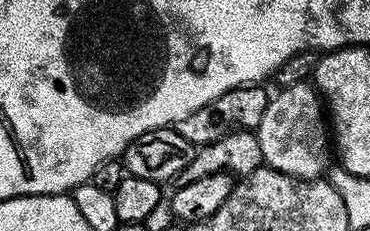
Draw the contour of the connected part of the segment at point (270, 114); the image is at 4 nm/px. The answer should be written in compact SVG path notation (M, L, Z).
M308 80L275 92L266 104L262 124L255 130L258 144L262 144L264 165L295 178L319 179L323 175L320 173L329 169L328 154L330 158L330 126L321 95Z

